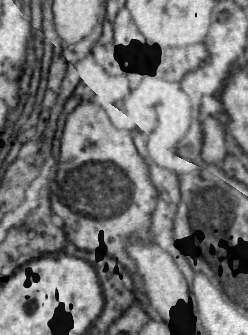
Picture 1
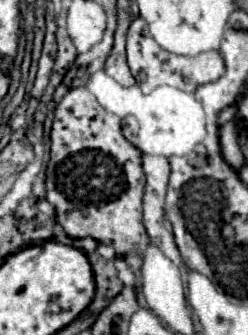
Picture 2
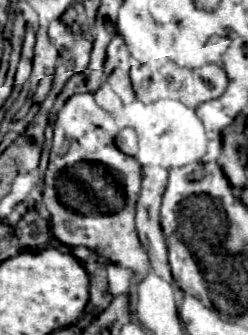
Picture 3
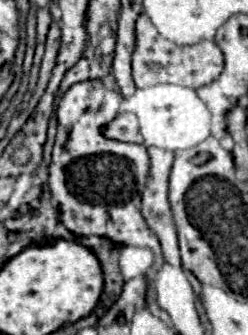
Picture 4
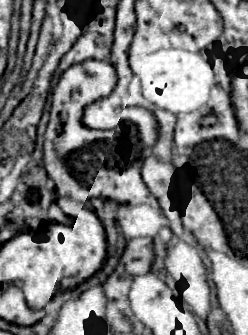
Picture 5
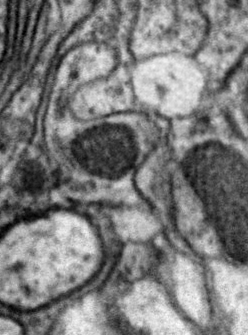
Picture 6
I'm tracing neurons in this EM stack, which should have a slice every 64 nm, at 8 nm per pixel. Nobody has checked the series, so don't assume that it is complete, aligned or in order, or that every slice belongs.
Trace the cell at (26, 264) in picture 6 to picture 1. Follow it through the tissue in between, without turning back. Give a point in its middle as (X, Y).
(49, 304)

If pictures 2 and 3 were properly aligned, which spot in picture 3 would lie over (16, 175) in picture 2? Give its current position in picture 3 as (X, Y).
(12, 181)

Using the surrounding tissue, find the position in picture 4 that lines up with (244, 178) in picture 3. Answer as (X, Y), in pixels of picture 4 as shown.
(247, 159)

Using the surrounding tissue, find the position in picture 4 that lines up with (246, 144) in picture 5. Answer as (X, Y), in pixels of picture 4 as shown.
(245, 179)

